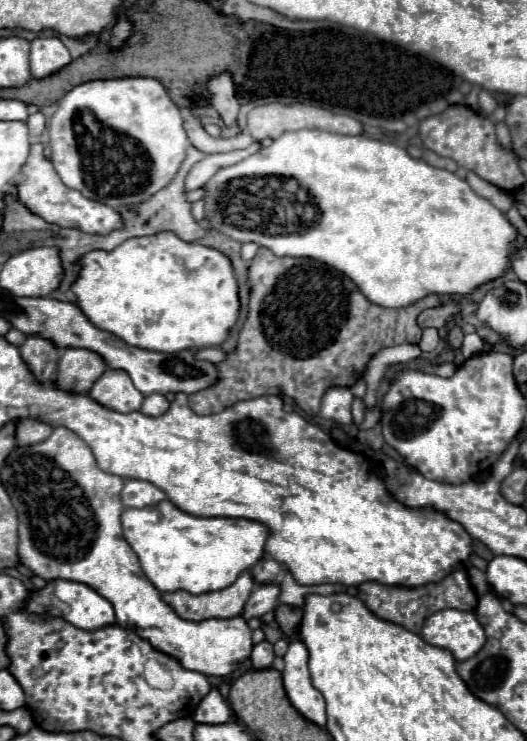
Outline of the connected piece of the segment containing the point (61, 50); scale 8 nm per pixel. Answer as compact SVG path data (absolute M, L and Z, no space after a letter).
M37 37L31 41L31 77L43 79L71 63L71 55L59 37Z

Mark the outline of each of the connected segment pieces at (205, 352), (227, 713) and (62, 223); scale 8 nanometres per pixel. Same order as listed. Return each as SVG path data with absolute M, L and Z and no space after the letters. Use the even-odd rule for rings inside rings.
M209 347L209 349L201 349L201 351L197 351L195 357L197 357L197 359L211 361L211 363L217 365L217 363L221 363L221 361L227 359L227 353L225 353L223 349L219 349L219 347Z
M211 689L211 693L207 693L207 697L203 697L203 701L197 705L193 719L197 723L209 723L209 725L217 725L217 723L225 723L231 719L231 709L227 705L227 701L223 699L223 695L219 693L219 689Z
M31 143L29 157L21 169L21 181L15 185L15 189L17 189L19 203L25 205L31 213L43 217L47 223L55 223L59 227L81 229L93 235L107 235L115 229L123 229L123 217L117 209L103 205L99 201L91 201L83 197L77 189L71 189L59 181L59 175L55 173L51 161L45 157L43 143Z

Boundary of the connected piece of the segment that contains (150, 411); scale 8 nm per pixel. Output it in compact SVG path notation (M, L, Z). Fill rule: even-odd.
M153 393L153 395L147 395L147 397L145 397L143 407L141 407L141 413L151 415L151 417L159 417L159 415L163 415L167 409L169 409L167 397L165 397L165 395L159 395L159 393Z

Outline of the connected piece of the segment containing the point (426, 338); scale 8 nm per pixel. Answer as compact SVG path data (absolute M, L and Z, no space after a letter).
M423 329L423 339L419 343L421 351L433 351L439 345L439 335L437 329Z

